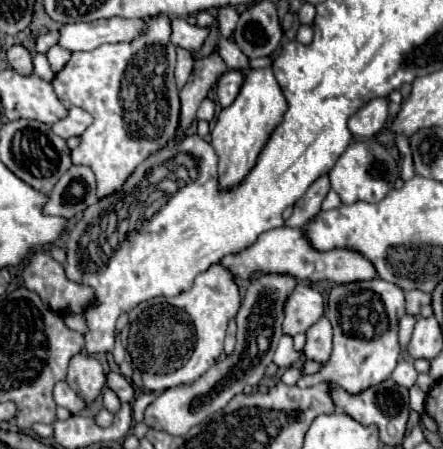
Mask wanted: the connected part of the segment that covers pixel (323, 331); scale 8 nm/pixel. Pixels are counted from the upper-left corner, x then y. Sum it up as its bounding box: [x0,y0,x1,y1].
[305,317,333,365]

